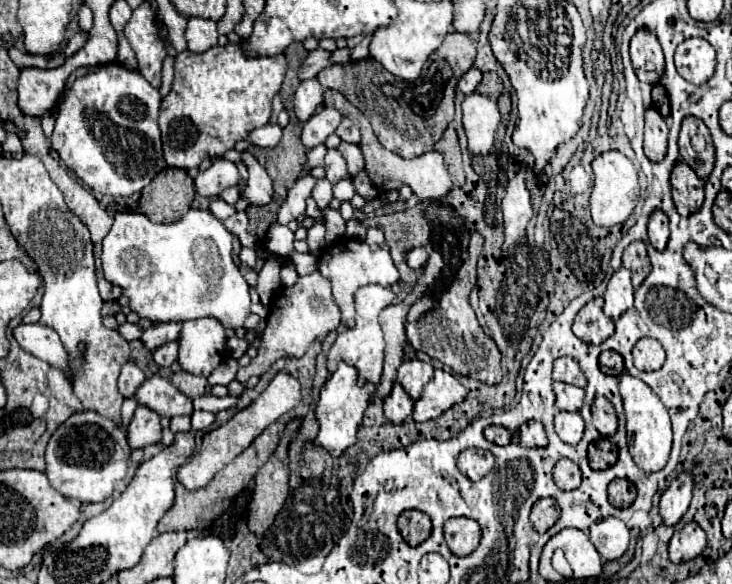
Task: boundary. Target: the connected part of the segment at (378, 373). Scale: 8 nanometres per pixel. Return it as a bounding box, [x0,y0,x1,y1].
[330,285,396,385]

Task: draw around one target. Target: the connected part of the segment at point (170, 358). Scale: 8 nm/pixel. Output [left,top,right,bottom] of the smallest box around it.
[154,341,178,367]

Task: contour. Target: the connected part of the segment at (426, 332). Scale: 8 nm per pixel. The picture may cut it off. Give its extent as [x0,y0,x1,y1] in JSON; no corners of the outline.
[406,249,502,383]

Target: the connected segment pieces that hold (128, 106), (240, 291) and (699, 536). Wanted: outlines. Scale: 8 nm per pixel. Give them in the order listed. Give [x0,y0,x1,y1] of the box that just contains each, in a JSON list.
[[52,63,166,197],[102,209,250,329],[668,523,706,563]]

